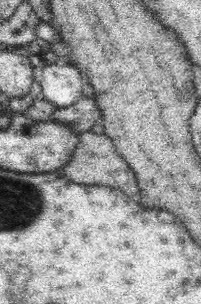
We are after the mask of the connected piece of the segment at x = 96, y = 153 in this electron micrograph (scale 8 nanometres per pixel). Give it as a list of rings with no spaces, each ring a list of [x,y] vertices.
[[[91,131],[79,135],[79,144],[74,150],[72,159],[60,171],[70,181],[77,184],[108,186],[123,191],[130,198],[139,195],[134,172],[116,151],[112,140],[105,134],[98,135]]]

